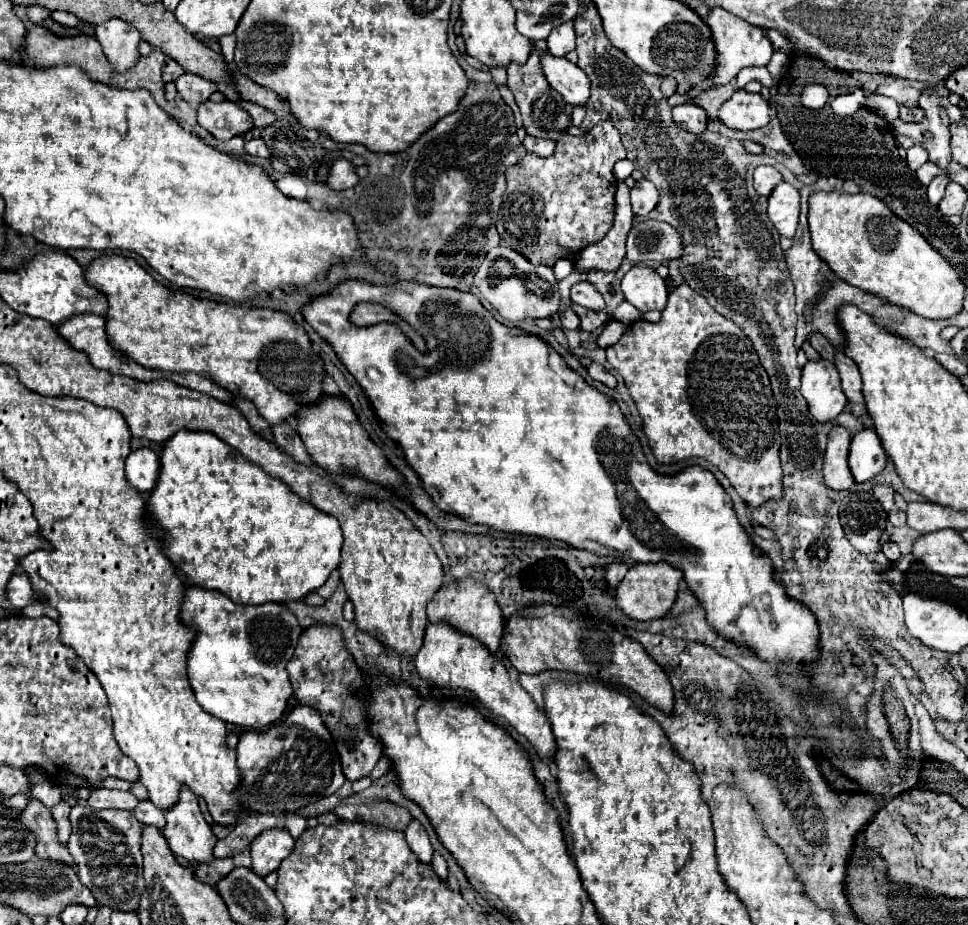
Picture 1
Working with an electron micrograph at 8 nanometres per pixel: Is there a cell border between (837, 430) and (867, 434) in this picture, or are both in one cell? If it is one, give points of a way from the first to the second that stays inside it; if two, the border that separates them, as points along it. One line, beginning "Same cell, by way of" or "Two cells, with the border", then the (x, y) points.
Two cells, with the border (852, 437), (848, 457), (848, 465), (850, 471), (852, 471), (852, 475), (854, 476), (856, 486)

